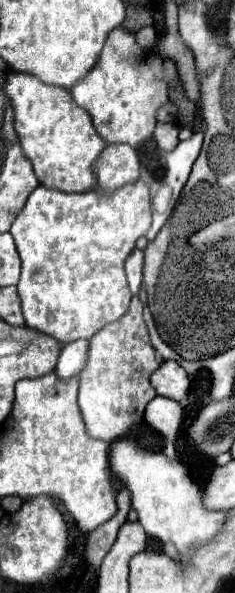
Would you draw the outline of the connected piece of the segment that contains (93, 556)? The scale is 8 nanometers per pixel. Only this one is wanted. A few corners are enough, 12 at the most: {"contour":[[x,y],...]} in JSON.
{"contour":[[116,497],[118,513],[86,535],[84,561],[96,571],[130,511],[130,497]]}

